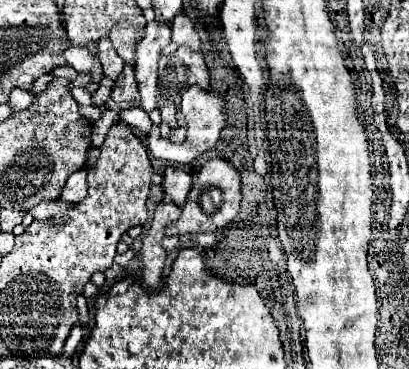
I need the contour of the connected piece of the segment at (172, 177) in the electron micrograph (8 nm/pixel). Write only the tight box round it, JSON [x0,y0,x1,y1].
[162,167,192,205]

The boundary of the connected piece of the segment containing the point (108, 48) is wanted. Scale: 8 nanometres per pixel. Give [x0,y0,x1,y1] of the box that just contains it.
[98,39,124,81]

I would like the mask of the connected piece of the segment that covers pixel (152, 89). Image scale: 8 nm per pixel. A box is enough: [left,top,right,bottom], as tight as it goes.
[136,21,176,119]

